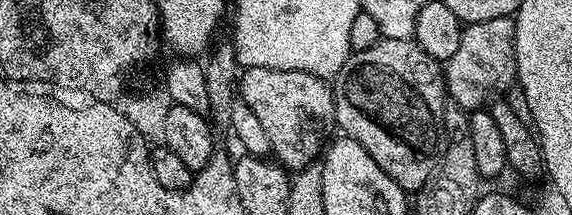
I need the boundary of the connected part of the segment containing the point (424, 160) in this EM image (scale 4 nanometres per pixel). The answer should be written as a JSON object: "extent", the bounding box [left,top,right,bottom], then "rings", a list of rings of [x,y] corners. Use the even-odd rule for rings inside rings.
{"extent":[331,37,446,192],"rings":[[[381,37],[374,48],[357,50],[348,55],[331,88],[336,126],[344,129],[341,131],[347,137],[358,140],[358,144],[374,156],[374,164],[378,164],[378,168],[382,168],[382,172],[393,178],[405,192],[420,191],[444,158],[446,74],[441,63],[436,62],[434,56],[426,56],[412,38],[394,40]]]}

